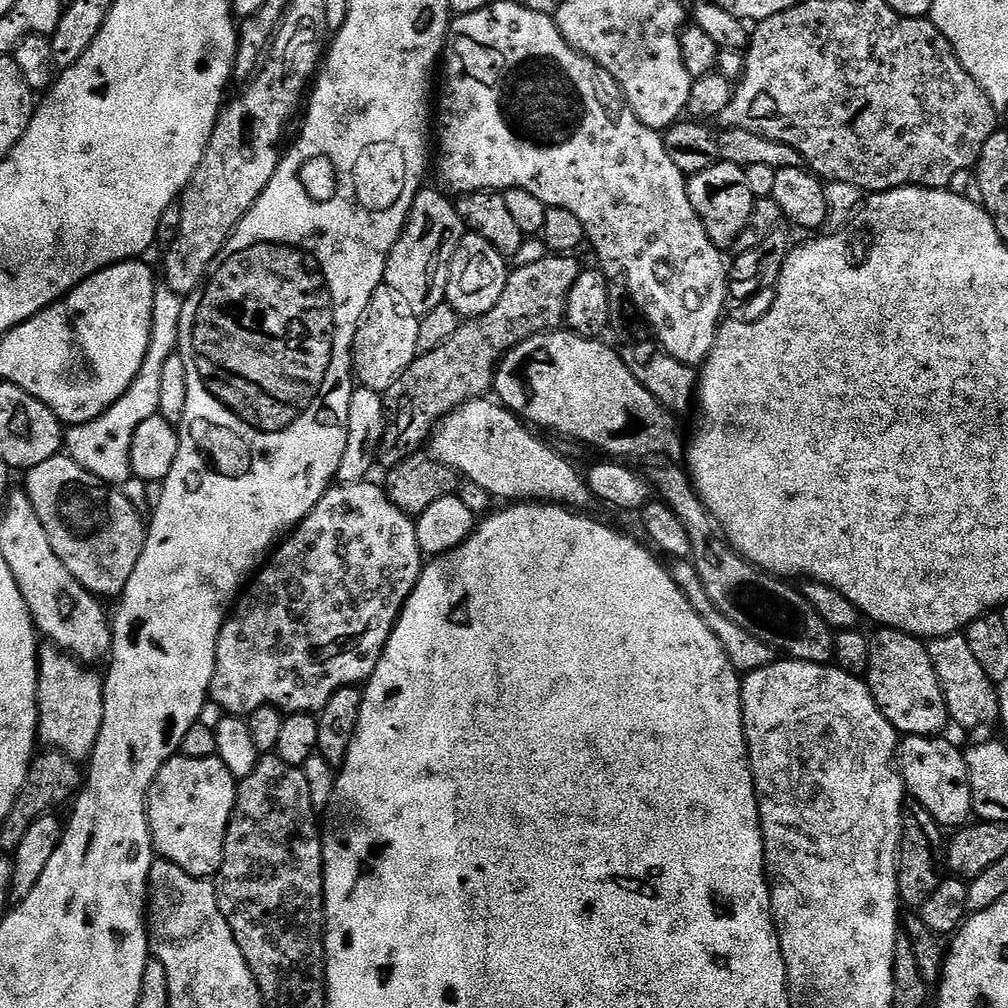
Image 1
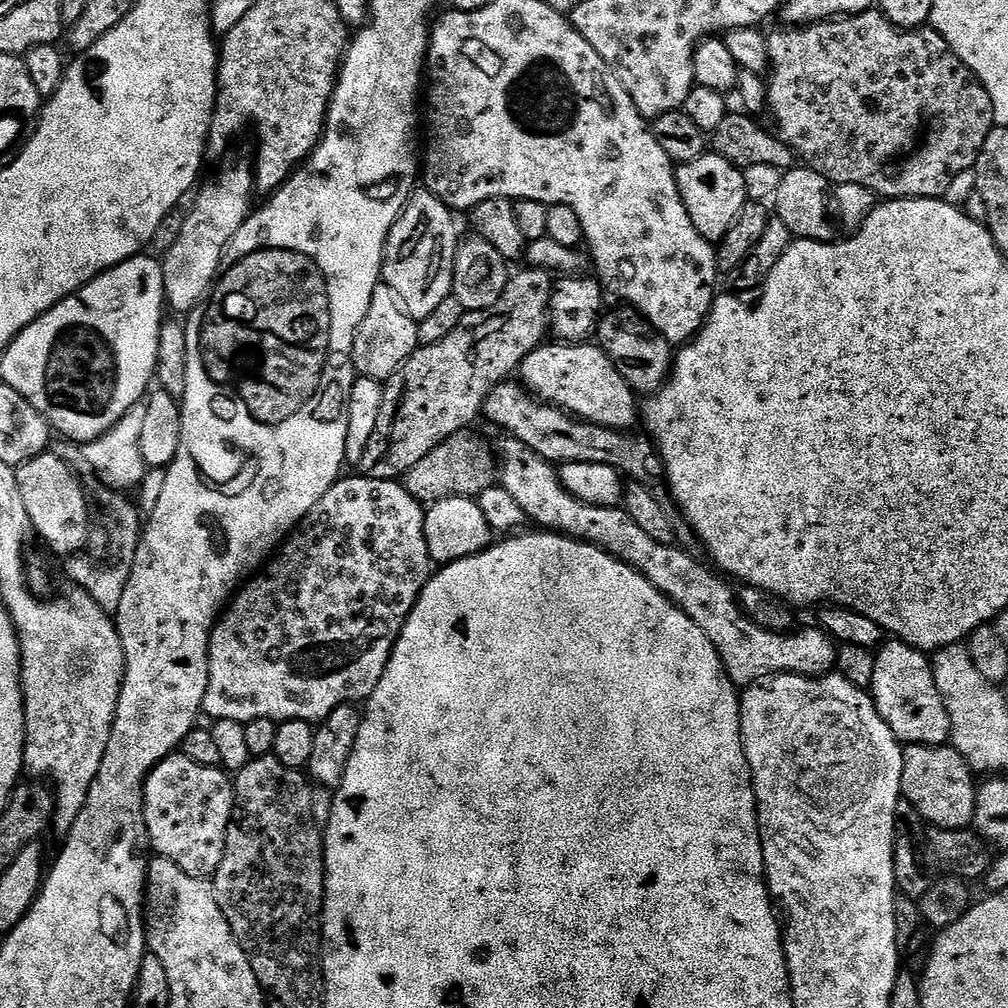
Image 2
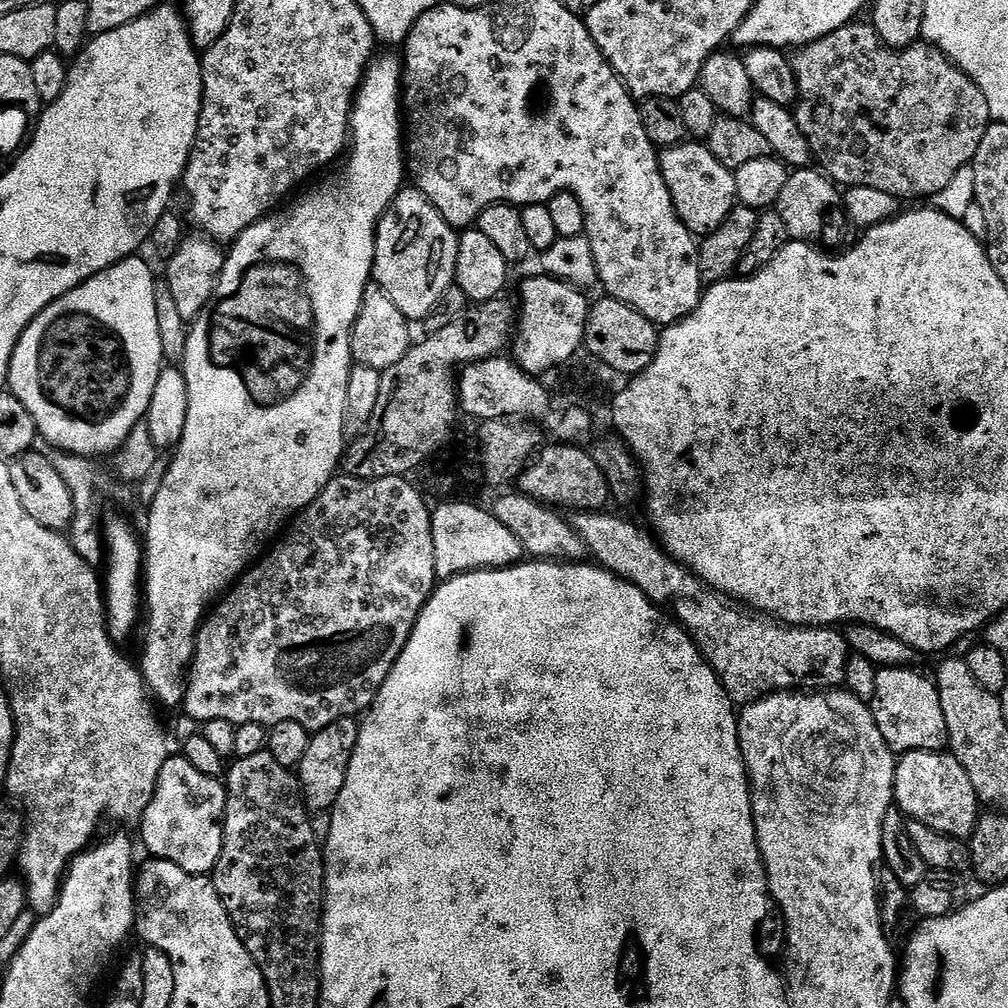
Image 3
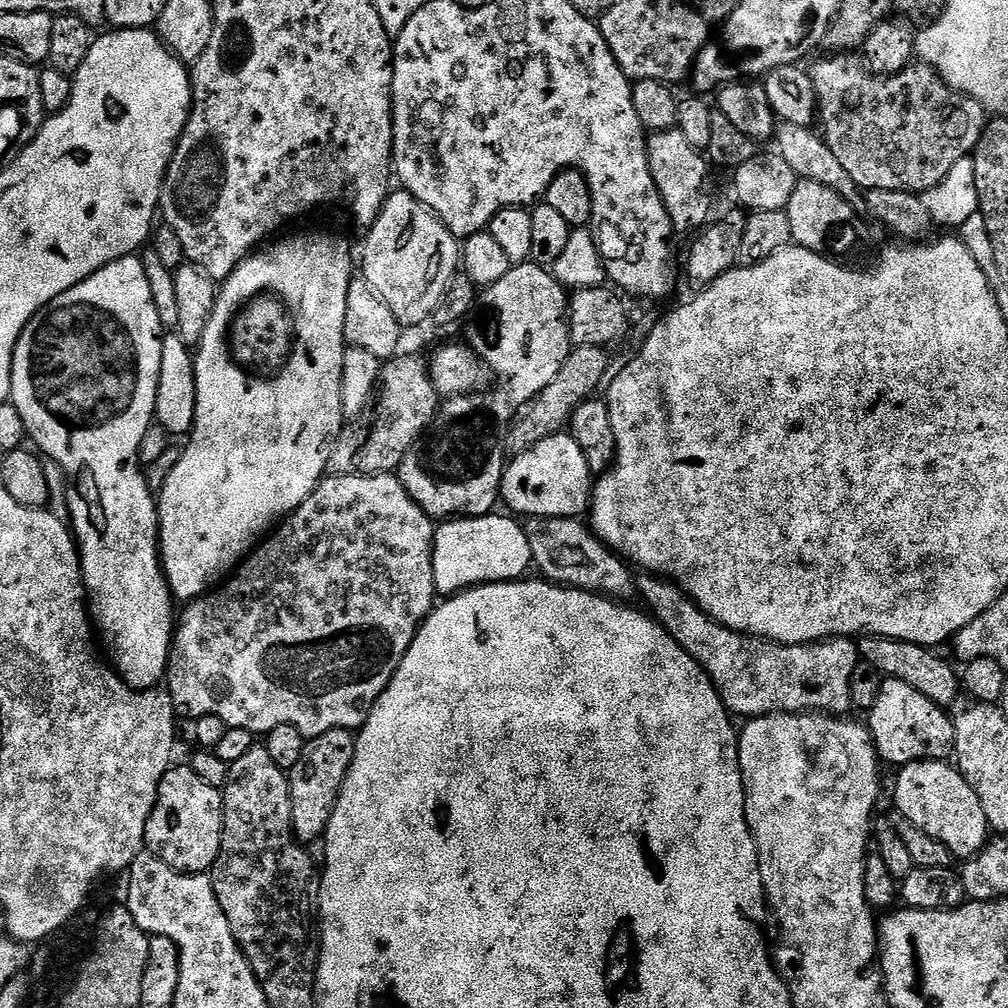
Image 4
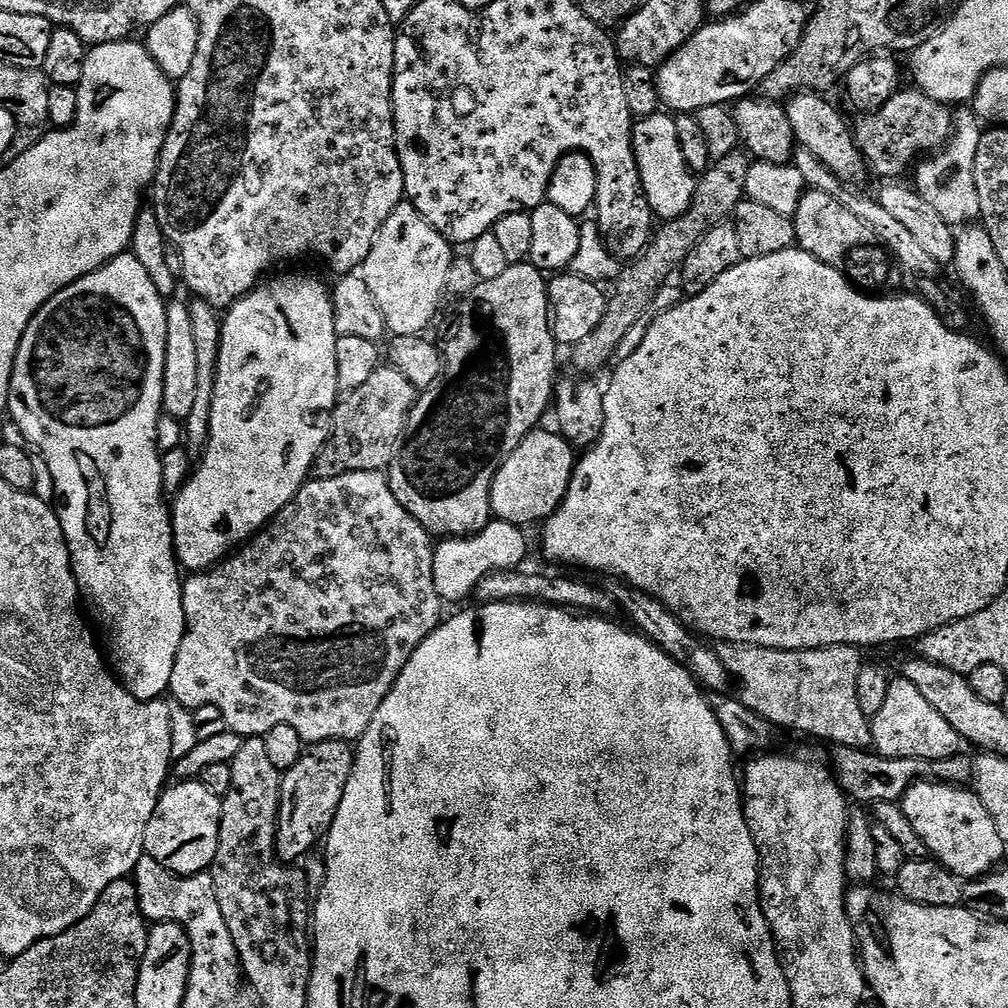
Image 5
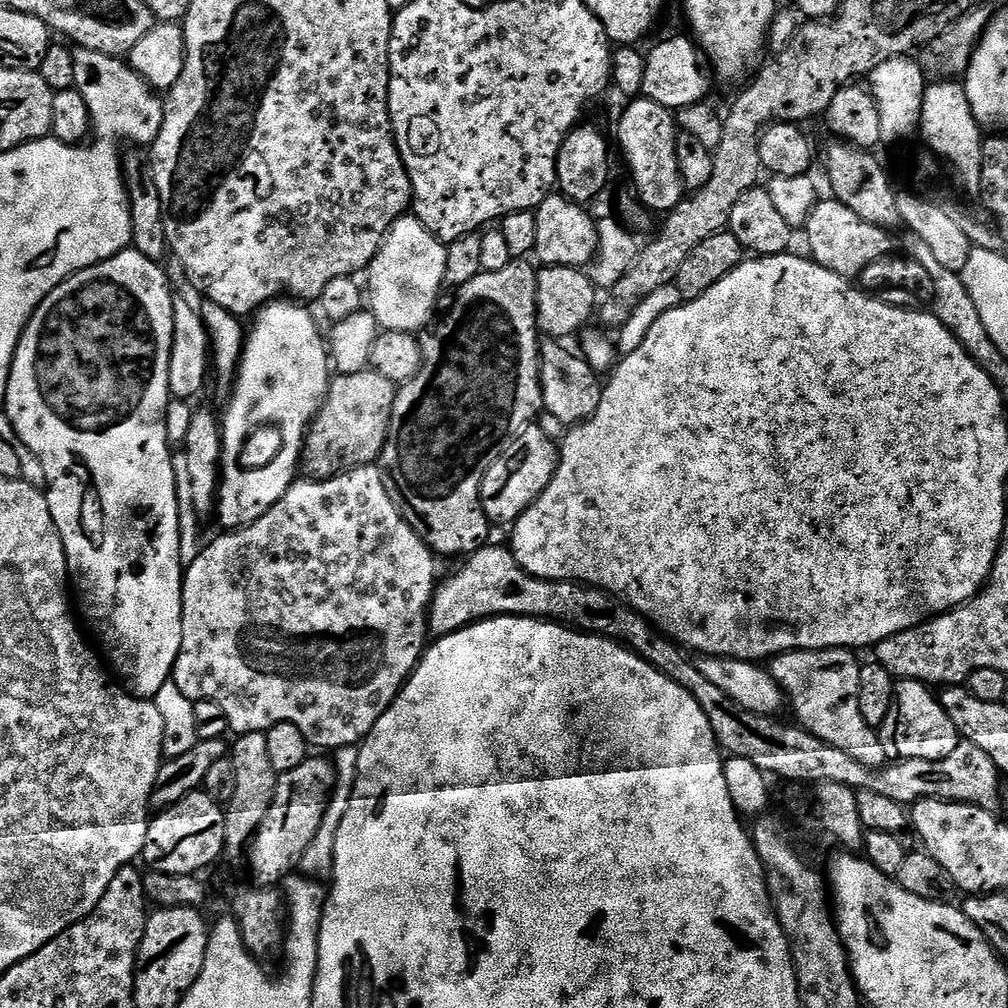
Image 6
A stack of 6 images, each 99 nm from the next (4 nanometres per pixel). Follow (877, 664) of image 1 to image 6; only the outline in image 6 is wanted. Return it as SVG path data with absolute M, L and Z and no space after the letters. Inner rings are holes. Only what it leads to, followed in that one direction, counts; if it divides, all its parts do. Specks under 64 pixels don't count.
M896 680L895 685L896 695L890 706L890 714L886 714L886 722L878 730L889 757L896 760L937 760L946 758L946 754L954 754L962 737L954 722L950 722L946 710L942 710L937 693L921 680Z

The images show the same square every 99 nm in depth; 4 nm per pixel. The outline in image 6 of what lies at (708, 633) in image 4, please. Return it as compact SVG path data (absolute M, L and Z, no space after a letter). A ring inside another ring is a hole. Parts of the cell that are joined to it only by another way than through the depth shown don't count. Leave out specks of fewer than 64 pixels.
M823 648L813 652L781 652L770 664L771 676L783 690L787 703L792 704L795 723L814 738L822 738L830 746L838 746L862 766L883 768L890 757L880 740L877 729L862 718L862 705L858 702L858 678L862 667L856 661L857 653L847 648Z

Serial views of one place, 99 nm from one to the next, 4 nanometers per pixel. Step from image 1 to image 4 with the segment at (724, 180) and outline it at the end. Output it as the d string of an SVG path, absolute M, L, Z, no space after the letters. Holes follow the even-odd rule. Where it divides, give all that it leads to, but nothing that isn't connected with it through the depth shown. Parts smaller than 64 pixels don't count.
M674 127L648 136L648 161L654 186L658 186L658 194L662 194L662 202L670 214L673 229L677 233L695 233L703 229L713 219L712 203L716 200L716 188L712 185L713 169L705 153L690 146L682 130Z

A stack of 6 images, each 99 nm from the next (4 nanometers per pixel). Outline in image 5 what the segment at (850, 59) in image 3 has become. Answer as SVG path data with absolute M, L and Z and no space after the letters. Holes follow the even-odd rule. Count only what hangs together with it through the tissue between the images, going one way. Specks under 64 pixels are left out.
M915 86L907 88L905 87L903 90L894 93L876 112L861 115L859 117L861 120L855 121L854 124L856 144L859 146L861 154L864 155L864 160L867 162L869 169L875 175L877 172L880 176L888 176L884 178L903 177L900 175L908 167L911 169L921 158L940 152L952 137L954 116L949 105L939 104L934 98L930 98Z

